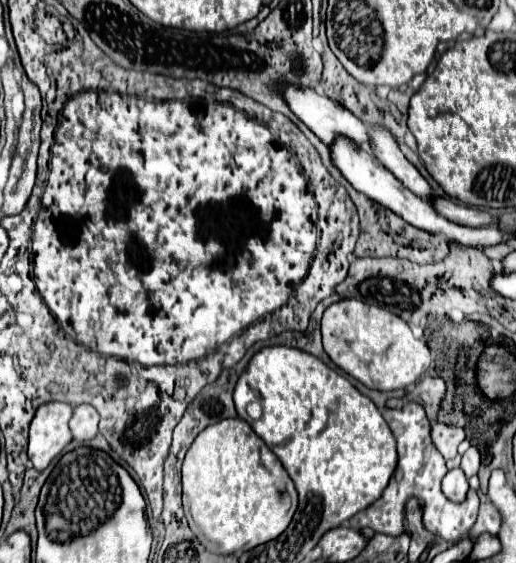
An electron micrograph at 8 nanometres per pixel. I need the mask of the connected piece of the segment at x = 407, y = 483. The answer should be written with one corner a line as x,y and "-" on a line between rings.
407,403
401,409
383,409
383,417
387,421
387,425
391,427
395,441
397,441
397,467
395,473
391,475
391,481
387,485
387,489
383,491
383,495
369,505
369,509
363,509
359,513
355,513
349,523
353,529
373,529
377,533
387,533
387,535
399,535
403,531
403,509
405,503
411,497
417,497
421,507
423,507
423,523
425,527
447,541
457,541
461,537
465,537
467,529
473,527
473,523
478,516
480,499
477,491
469,489
467,499
463,503
453,503
449,501
443,491
441,491
441,481
445,477
445,459
443,455
435,449
435,445
431,443
429,437
429,421
425,415
425,409
419,403

